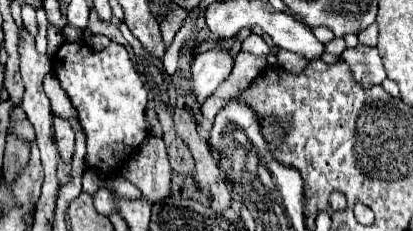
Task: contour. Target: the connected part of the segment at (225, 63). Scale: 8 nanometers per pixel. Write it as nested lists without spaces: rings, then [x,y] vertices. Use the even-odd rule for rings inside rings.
[[[206,50],[192,62],[192,88],[198,102],[204,102],[224,82],[234,66],[230,50]]]

